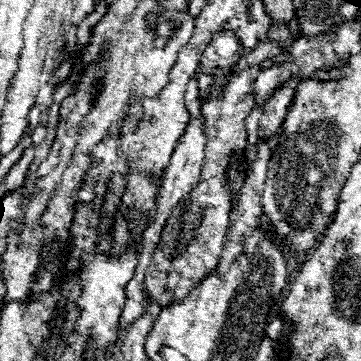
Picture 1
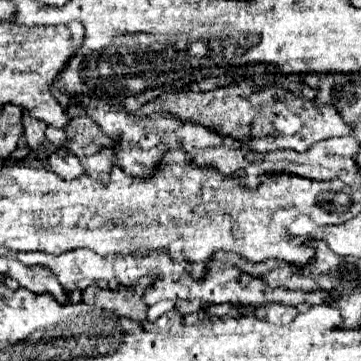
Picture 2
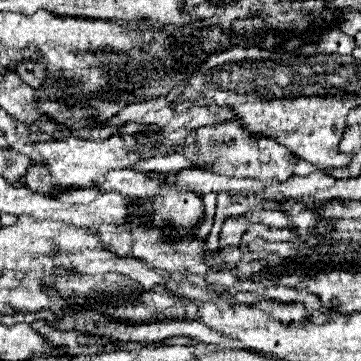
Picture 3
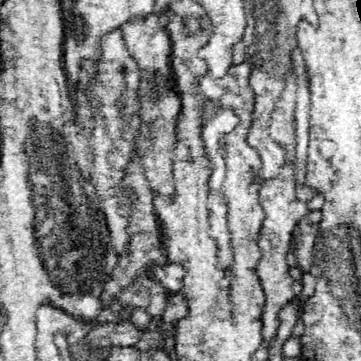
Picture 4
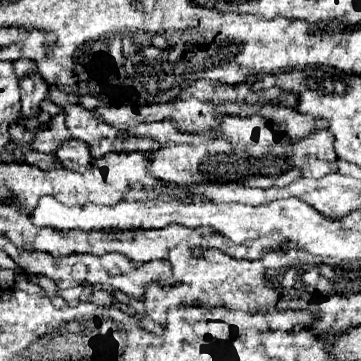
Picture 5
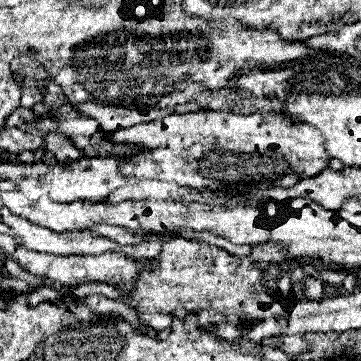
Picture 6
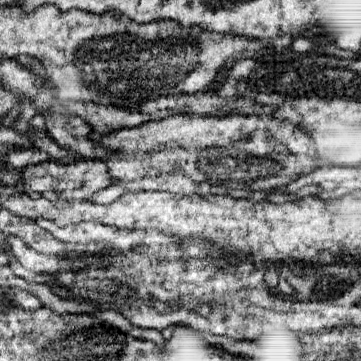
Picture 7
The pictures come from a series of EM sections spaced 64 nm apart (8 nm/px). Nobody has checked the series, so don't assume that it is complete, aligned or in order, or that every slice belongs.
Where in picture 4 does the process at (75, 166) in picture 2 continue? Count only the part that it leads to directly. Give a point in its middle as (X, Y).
(176, 307)

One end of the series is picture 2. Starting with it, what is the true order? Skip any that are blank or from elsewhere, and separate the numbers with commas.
2, 4, 5, 6, 7, 1, 3

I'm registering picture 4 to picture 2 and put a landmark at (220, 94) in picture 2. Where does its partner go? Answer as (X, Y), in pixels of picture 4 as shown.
(91, 147)

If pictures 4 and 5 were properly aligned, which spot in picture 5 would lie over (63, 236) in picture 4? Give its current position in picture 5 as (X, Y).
(134, 59)

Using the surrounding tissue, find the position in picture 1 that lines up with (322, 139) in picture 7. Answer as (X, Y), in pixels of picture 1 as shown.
(177, 328)

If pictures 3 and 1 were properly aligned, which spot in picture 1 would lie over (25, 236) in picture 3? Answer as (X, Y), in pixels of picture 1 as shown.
(175, 15)

